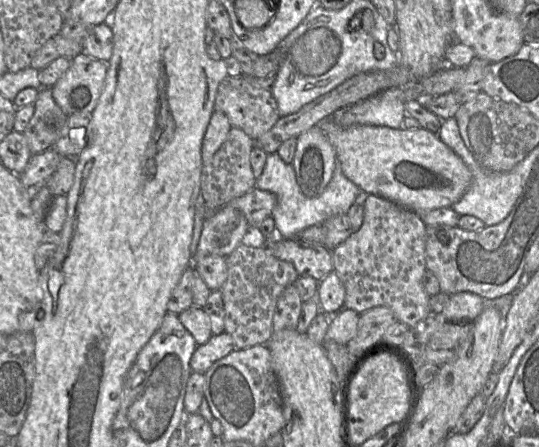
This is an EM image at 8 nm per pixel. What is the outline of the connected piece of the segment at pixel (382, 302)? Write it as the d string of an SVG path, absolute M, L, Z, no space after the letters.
M369 194L361 227L332 251L334 271L345 287L344 308L361 314L374 307L392 310L397 321L411 327L431 315L430 295L422 284L427 271L426 225L418 212Z

